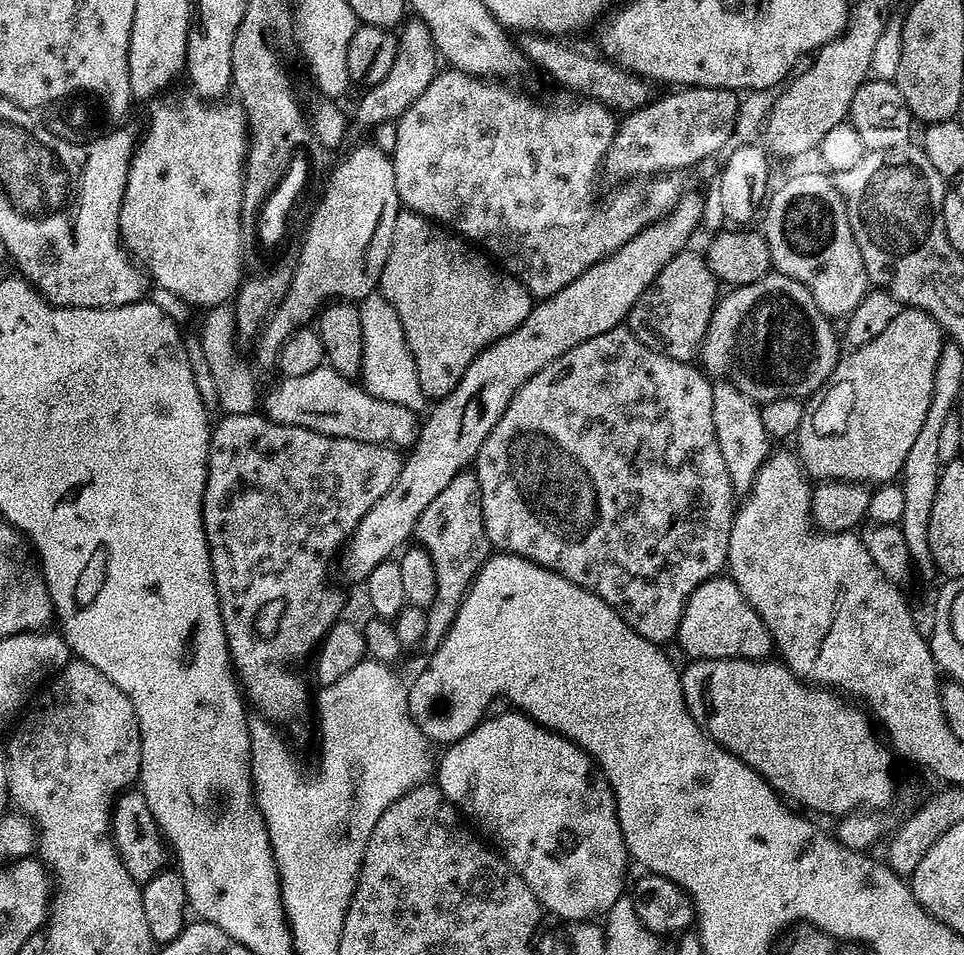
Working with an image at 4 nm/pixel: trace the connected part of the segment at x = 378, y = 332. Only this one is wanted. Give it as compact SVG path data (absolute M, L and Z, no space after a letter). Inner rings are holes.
M379 294L359 301L358 307L362 318L363 387L374 398L382 398L382 402L394 402L419 413L420 407L426 404L426 397L422 394L422 386L418 386L418 370L408 349L398 310L394 310L394 306L390 306L390 302L386 302L386 298Z

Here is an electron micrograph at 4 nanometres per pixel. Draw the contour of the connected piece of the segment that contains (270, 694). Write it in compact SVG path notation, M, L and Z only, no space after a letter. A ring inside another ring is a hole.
M247 412L246 414L234 414L233 416L224 414L219 417L221 420L215 421L214 427L211 429L208 437L208 477L204 483L204 533L206 534L206 542L208 543L208 553L210 554L210 562L212 563L212 577L216 583L216 593L218 594L218 606L220 607L220 617L222 618L222 626L226 634L226 642L228 643L228 656L232 660L232 666L236 674L237 681L242 689L243 695L246 697L247 703L251 705L257 713L263 714L267 719L275 722L281 729L293 728L294 731L300 732L304 728L304 719L310 716L310 696L308 700L308 688L304 685L304 680L295 672L294 669L288 668L288 664L296 664L299 660L304 660L313 655L319 648L321 640L327 634L329 628L336 621L341 619L342 613L340 611L344 608L344 598L340 595L338 589L332 585L332 580L328 577L328 571L333 571L334 561L339 557L343 547L352 538L352 532L358 526L358 522L362 518L366 518L366 510L370 510L370 506L374 506L374 502L378 502L378 498L382 498L382 494L386 494L386 490L390 490L390 486L394 486L394 482L400 473L400 466L402 463L402 456L397 449L387 444L367 444L366 442L354 442L350 438L334 438L326 434L318 434L314 430L306 430L300 428L295 424L294 426L286 426L285 424L276 424L269 420L263 414L256 412Z

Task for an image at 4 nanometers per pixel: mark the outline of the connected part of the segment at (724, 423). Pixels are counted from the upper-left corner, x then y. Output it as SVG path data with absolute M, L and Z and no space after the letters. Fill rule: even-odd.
M727 382L713 383L712 397L714 398L714 432L718 438L718 450L722 450L726 470L730 470L733 493L743 498L752 491L754 478L770 455L770 447L768 448L770 435L763 425L761 405Z

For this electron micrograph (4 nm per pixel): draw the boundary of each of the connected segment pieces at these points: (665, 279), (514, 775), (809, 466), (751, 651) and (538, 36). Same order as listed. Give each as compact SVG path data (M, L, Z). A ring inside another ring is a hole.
M692 251L679 252L677 256L670 258L670 262L666 262L666 266L662 266L662 270L654 278L652 285L640 295L638 302L634 302L626 321L626 327L635 334L638 342L642 342L658 354L666 354L666 358L685 362L691 361L699 353L700 344L704 341L704 335L710 326L710 318L714 314L718 299L716 275L710 270L707 259L701 253L699 256L698 253Z
M519 710L507 711L502 713L501 716L489 715L480 721L478 727L470 730L470 734L466 734L461 740L455 740L453 744L447 745L443 749L444 757L441 760L439 757L438 767L434 772L435 783L453 806L458 810L462 810L463 815L469 821L472 819L473 822L471 821L471 823L477 829L480 827L485 832L483 835L495 845L500 855L507 860L508 865L522 878L522 882L526 882L526 886L530 886L534 898L539 902L545 913L553 912L554 915L561 916L564 920L572 920L571 922L591 921L596 918L594 916L598 915L599 912L600 915L606 914L610 910L610 906L614 906L614 902L620 900L622 893L625 891L624 871L627 870L628 864L630 865L628 848L624 844L622 826L618 822L616 799L612 793L612 787L610 787L608 779L604 777L604 773L600 771L592 757L583 748L579 748L574 741L567 740L566 737L559 736L557 732L551 732L550 729L542 727L541 724L534 723L531 718Z
M905 307L898 314L898 318L894 318L894 322L890 322L890 326L886 326L886 330L882 330L882 334L878 334L878 338L874 338L874 342L866 342L866 346L851 349L847 354L841 355L828 381L817 392L813 392L807 401L800 428L794 435L794 442L796 442L794 451L799 456L805 472L813 481L846 480L849 484L879 486L895 481L903 473L906 454L910 454L910 446L917 440L918 434L922 430L922 422L926 422L926 410L930 410L930 398L934 390L934 370L938 366L938 354L943 350L945 343L946 333L933 316L922 311L921 308Z
M724 574L702 582L690 594L680 619L678 644L689 652L689 657L702 660L762 660L774 652L768 627L760 621L750 602L746 602L742 590Z
M521 33L516 42L527 61L531 63L533 61L558 83L576 92L574 94L596 100L613 111L626 114L643 107L651 99L652 93L649 90L651 87L643 77L627 72L611 61L588 56L562 43L564 42L555 37L541 33Z

